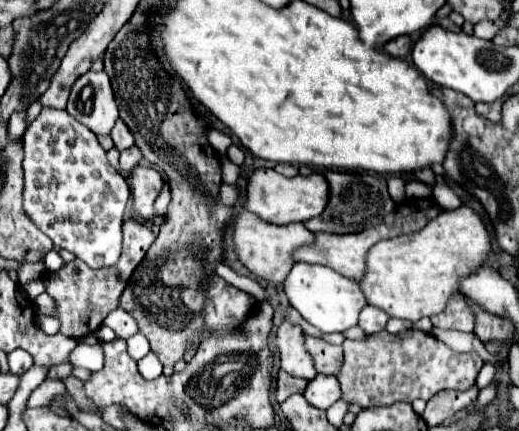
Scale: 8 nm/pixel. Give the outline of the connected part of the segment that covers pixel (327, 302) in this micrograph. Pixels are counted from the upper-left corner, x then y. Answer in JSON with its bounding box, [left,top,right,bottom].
[284,262,368,332]

